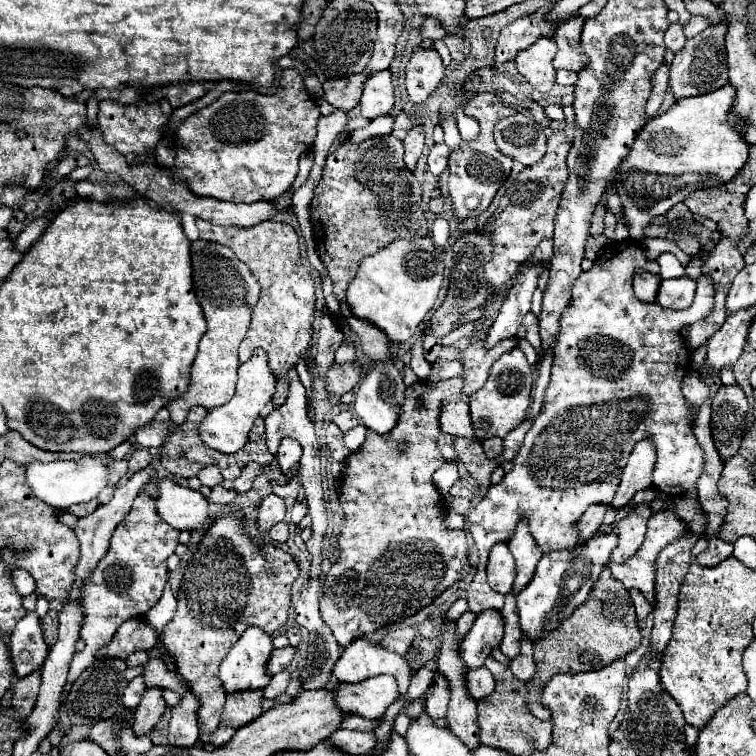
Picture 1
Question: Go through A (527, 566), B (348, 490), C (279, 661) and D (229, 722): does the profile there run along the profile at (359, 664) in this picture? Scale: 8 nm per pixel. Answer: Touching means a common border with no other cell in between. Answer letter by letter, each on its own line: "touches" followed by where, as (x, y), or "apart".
A: apart
B: touches (352, 641)
C: apart
D: apart

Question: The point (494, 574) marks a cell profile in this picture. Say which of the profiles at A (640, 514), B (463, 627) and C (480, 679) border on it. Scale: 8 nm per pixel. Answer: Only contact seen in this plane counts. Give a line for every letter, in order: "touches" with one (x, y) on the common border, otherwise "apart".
A: apart
B: apart
C: apart

